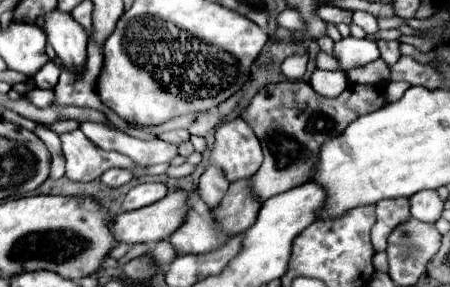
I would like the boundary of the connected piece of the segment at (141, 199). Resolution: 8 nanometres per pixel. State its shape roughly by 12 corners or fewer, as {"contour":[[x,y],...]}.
{"contour":[[142,182],[126,194],[124,210],[144,208],[168,194],[166,184]]}

